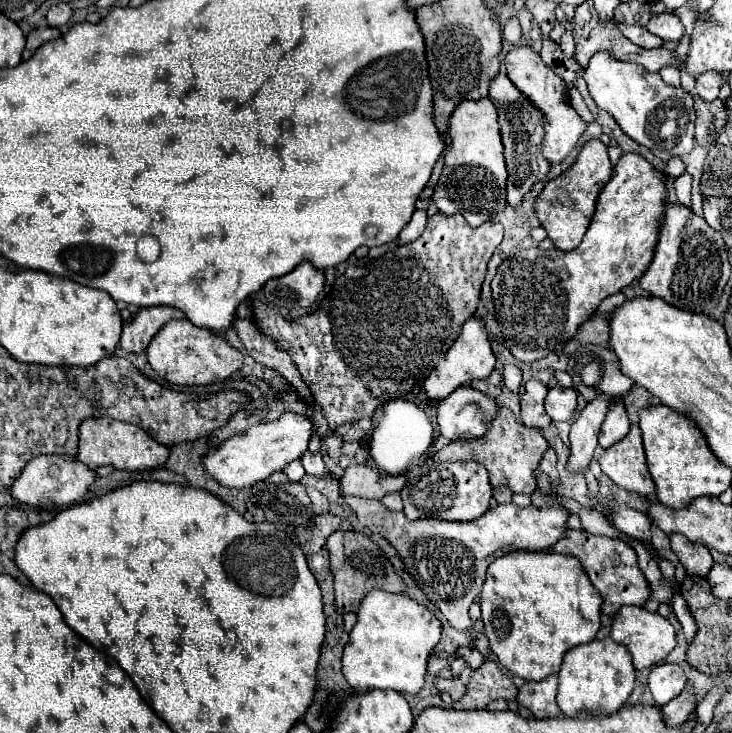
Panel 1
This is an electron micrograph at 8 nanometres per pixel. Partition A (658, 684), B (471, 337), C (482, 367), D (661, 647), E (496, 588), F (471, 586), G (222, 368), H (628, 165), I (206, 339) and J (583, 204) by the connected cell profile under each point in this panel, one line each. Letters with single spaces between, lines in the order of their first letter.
A
B C
D
E
F
G I
H
J

